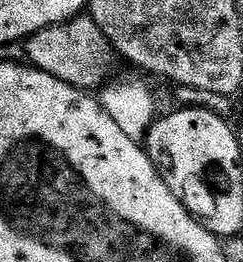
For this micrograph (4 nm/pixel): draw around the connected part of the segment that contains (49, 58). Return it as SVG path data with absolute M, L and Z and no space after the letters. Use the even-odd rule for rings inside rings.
M88 17L68 19L65 23L56 23L24 40L25 56L36 70L51 73L72 87L88 92L89 87L101 89L114 78L113 59L115 52L107 37ZM113 75L113 76L112 76Z

